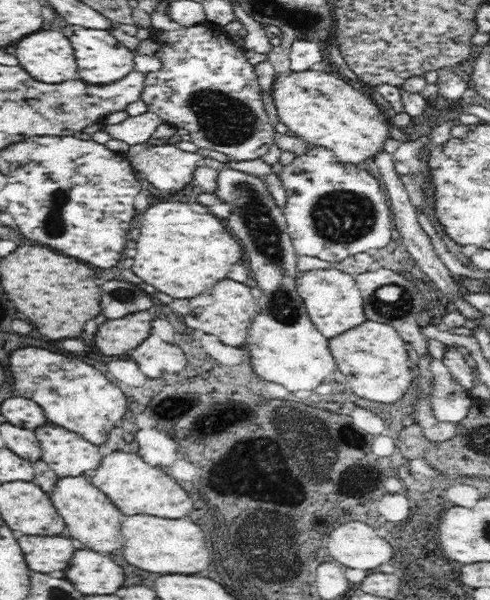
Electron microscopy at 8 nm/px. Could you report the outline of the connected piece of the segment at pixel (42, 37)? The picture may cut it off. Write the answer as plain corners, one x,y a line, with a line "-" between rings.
38,31
18,43
20,67
40,83
66,83
78,77
72,41
60,31

